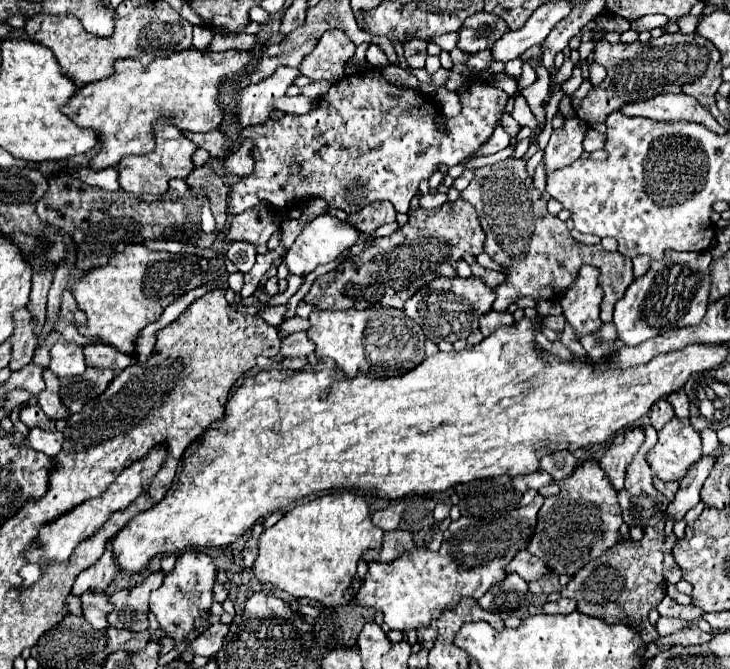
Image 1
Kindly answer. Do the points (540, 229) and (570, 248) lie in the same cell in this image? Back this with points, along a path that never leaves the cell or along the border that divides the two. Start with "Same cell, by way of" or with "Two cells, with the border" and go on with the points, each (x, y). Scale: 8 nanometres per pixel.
Same cell, by way of (566, 255)

